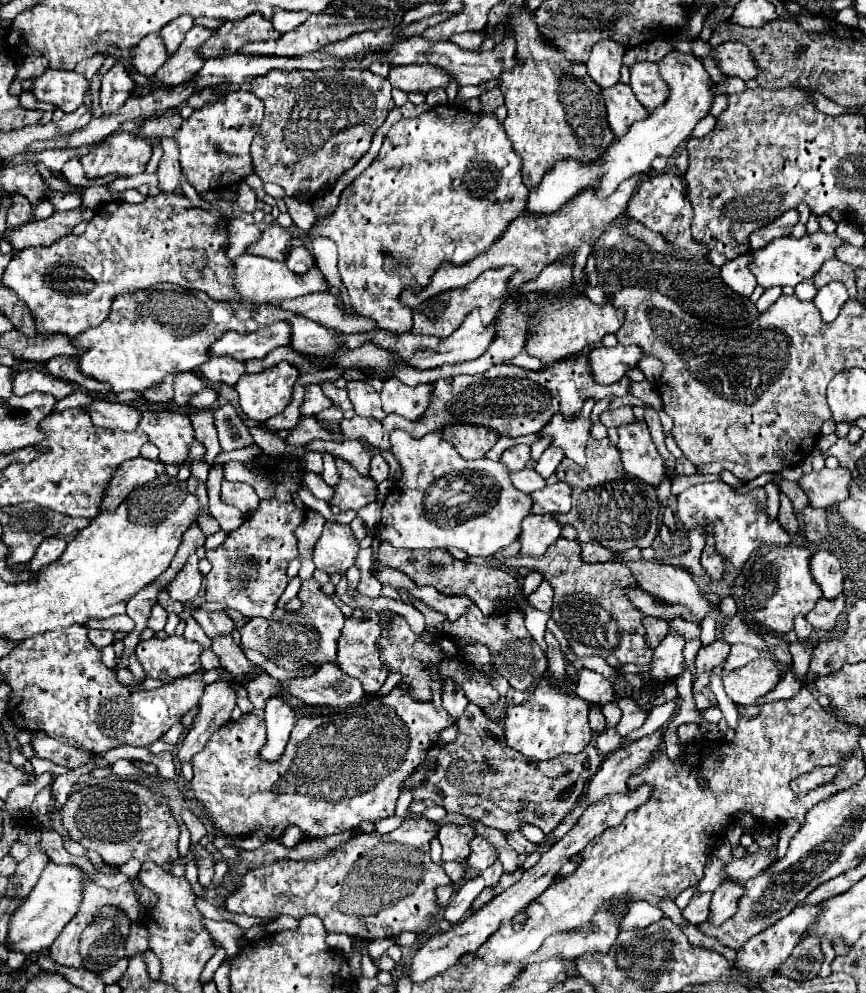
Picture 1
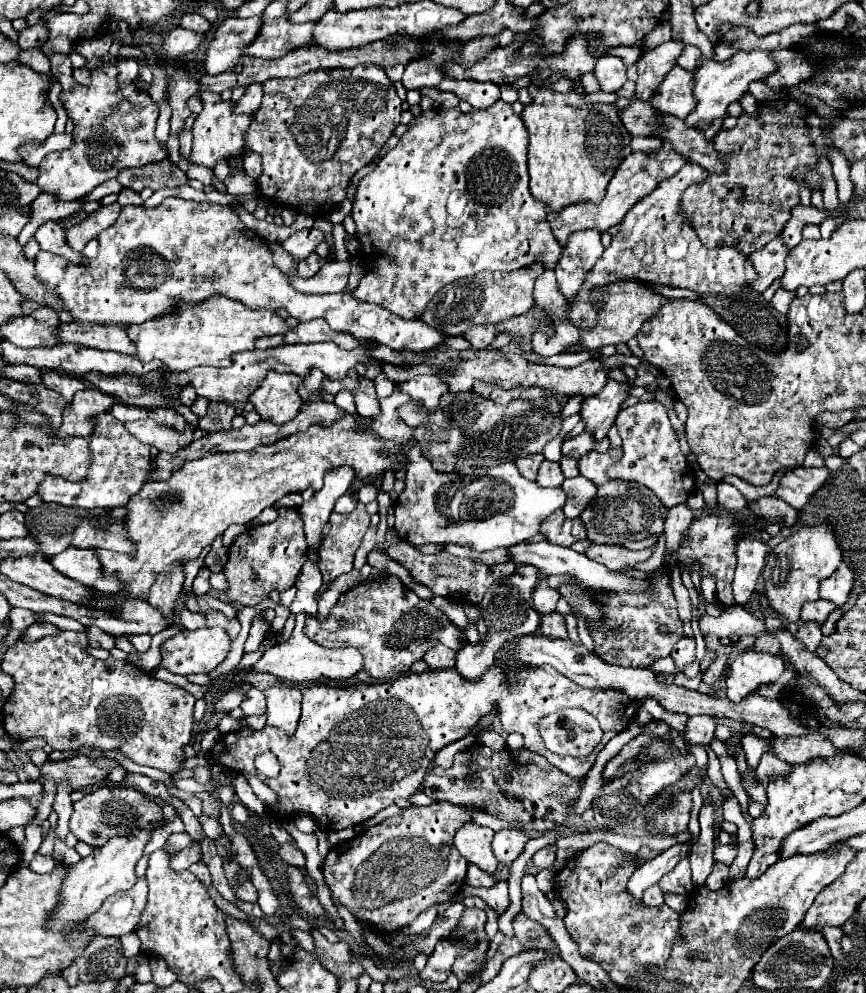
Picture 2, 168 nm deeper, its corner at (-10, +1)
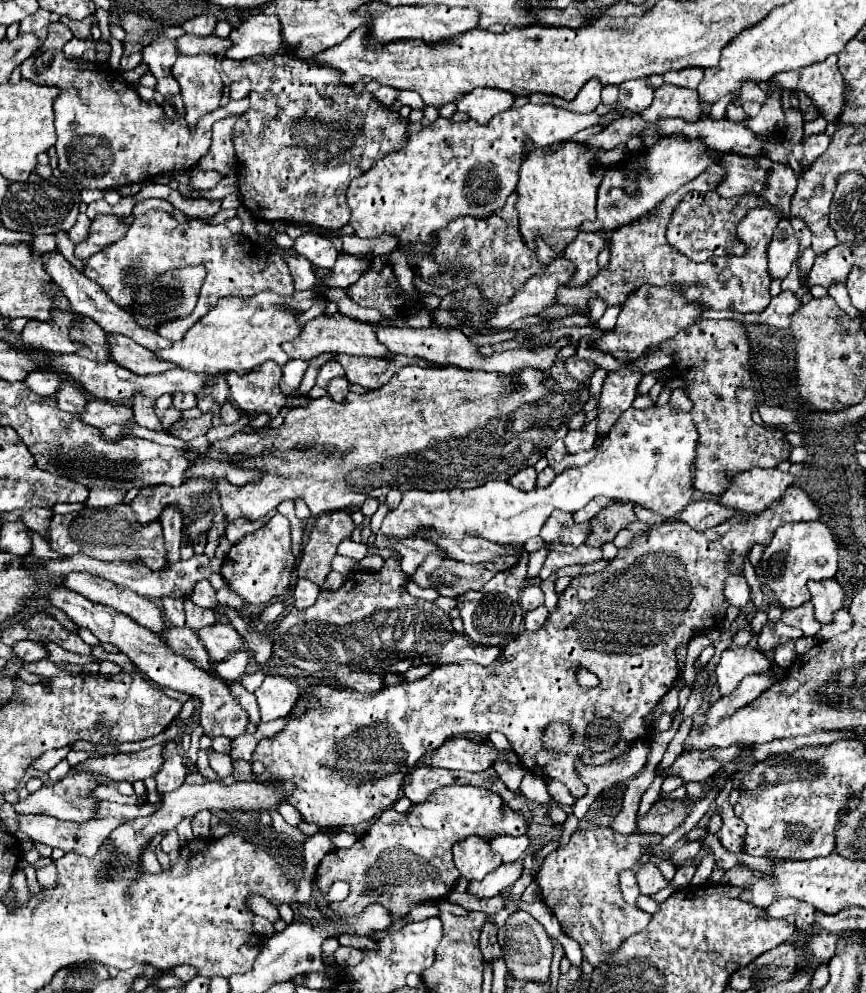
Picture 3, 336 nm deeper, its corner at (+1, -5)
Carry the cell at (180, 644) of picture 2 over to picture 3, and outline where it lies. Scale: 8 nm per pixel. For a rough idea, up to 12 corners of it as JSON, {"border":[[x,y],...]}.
{"border":[[232,624],[198,630],[214,662],[230,658],[242,646]]}

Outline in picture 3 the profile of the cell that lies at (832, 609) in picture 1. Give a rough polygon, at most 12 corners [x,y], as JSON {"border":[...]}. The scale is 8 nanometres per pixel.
{"border":[[810,602],[784,610],[782,622],[816,636],[820,624],[814,620]]}

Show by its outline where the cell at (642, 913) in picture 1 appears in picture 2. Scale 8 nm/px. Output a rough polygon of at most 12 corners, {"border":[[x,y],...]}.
{"border":[[655,884],[643,892],[647,906],[663,906],[661,888]]}

